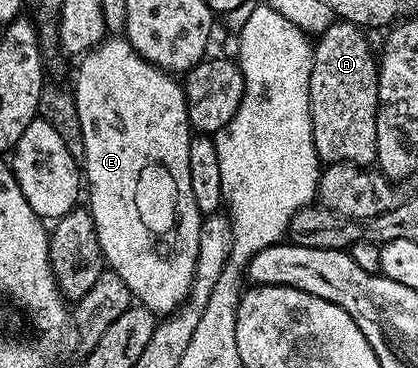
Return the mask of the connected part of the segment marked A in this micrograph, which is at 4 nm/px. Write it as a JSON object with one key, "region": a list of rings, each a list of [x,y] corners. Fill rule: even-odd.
{"region":[[[339,20],[332,22],[313,44],[309,114],[315,152],[327,164],[350,162],[371,166],[376,163],[379,66],[367,36],[358,24]]]}

